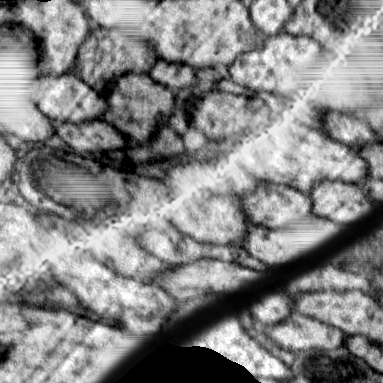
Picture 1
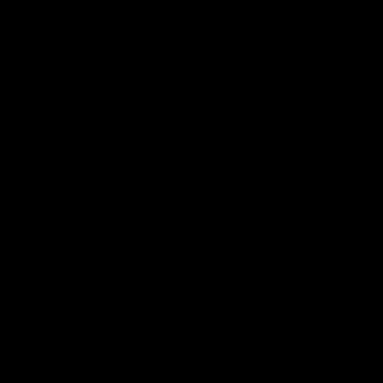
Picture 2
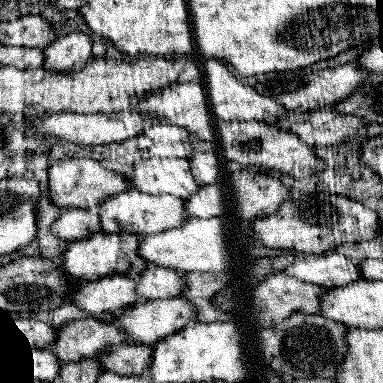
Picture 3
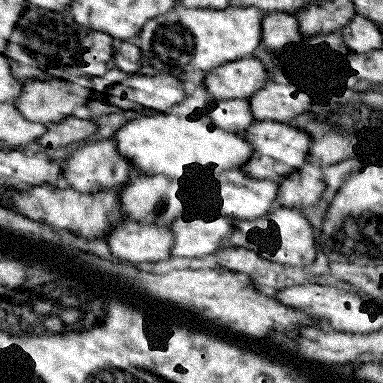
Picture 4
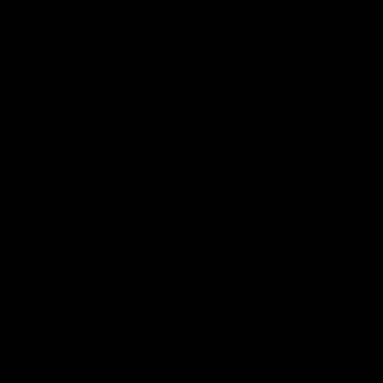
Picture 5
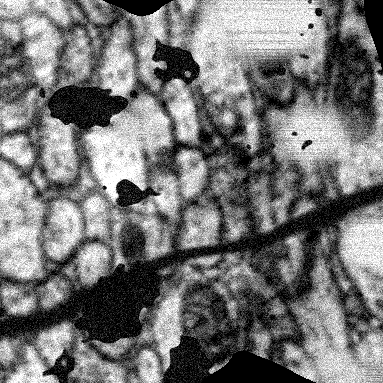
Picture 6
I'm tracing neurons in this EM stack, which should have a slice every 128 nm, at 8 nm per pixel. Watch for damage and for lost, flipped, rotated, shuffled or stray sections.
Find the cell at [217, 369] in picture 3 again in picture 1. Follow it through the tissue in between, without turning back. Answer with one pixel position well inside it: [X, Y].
[286, 62]

